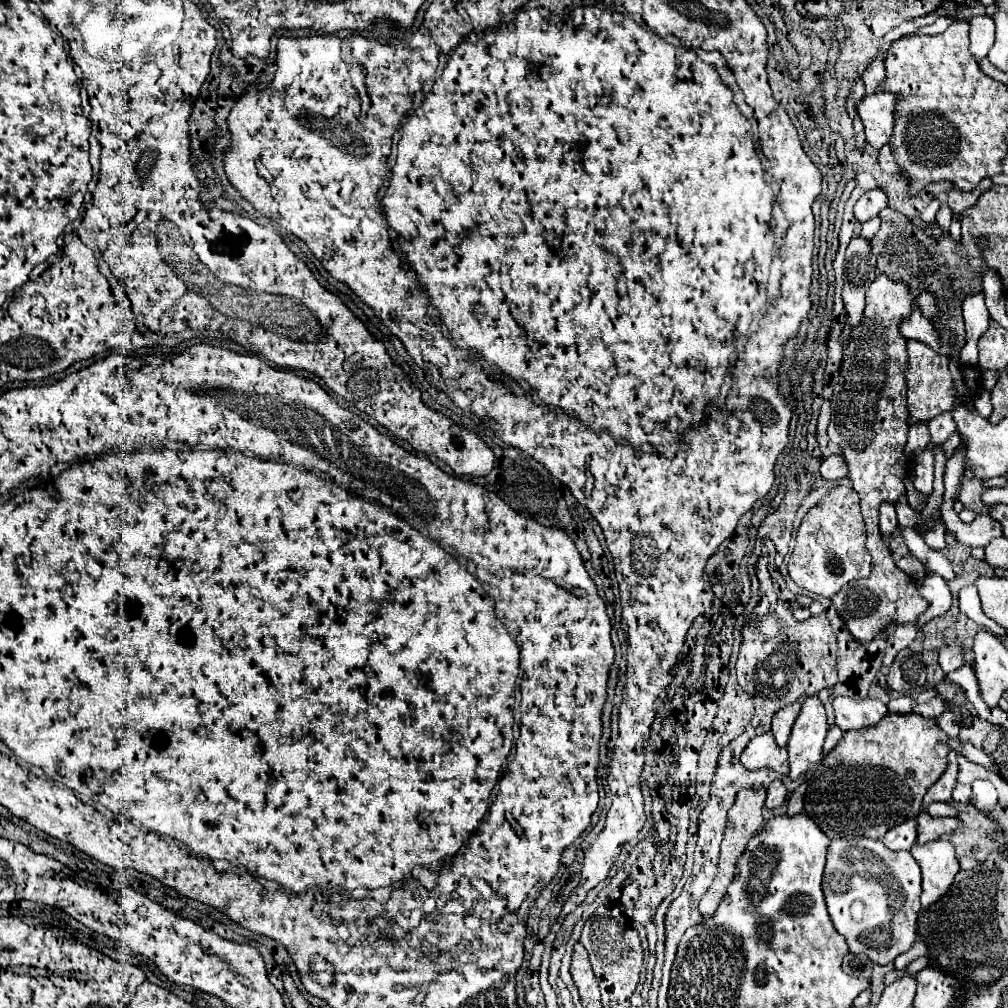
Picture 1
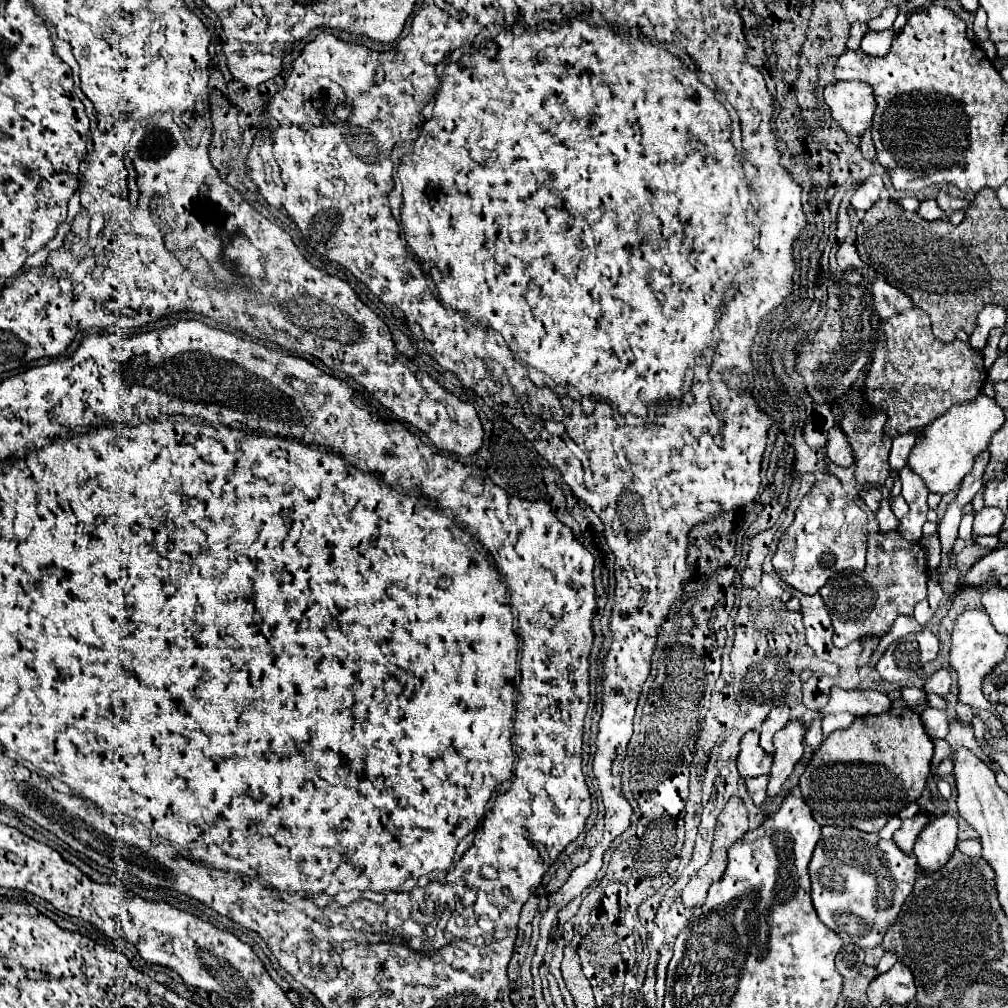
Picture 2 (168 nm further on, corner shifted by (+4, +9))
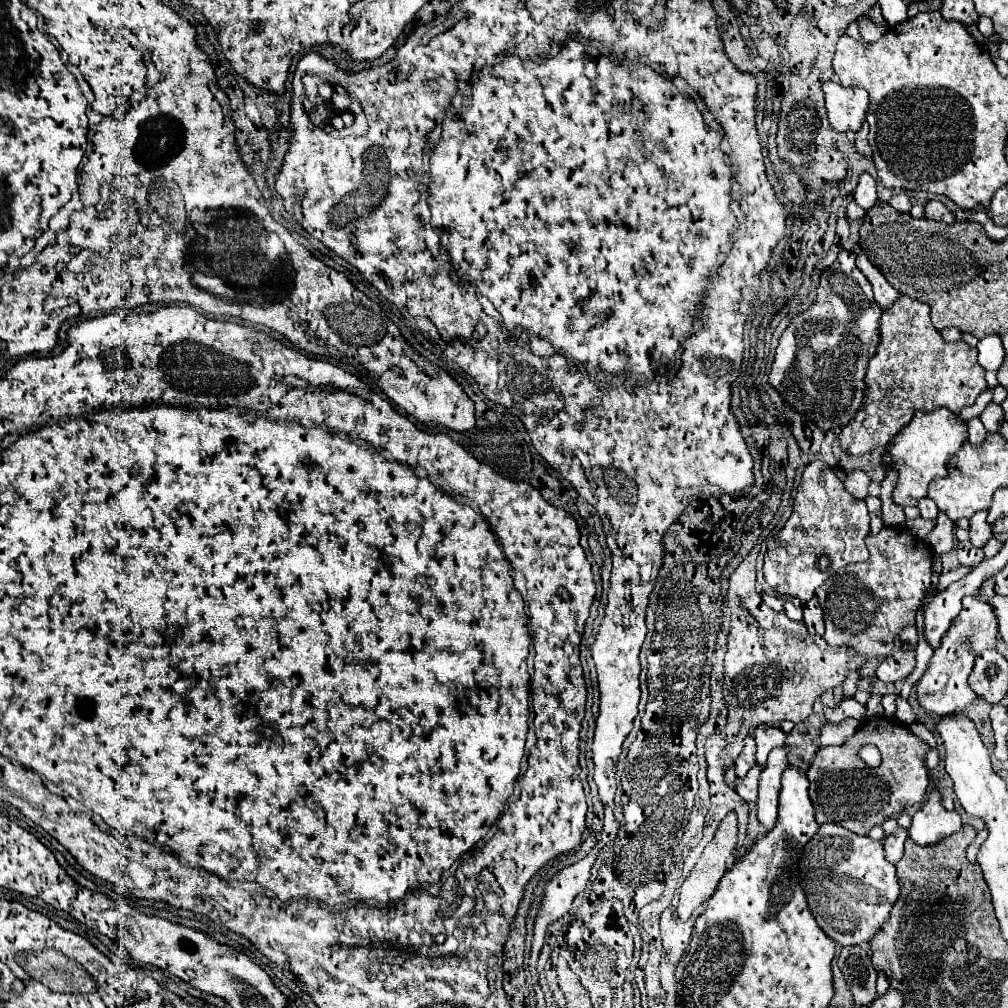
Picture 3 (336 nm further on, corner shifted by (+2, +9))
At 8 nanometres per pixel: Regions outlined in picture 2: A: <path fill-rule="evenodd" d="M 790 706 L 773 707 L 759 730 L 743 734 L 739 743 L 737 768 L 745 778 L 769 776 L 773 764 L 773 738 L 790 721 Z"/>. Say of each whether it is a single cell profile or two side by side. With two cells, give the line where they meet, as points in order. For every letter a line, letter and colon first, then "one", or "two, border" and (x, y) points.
A: two, border (759, 730), (759, 744), (772, 754)

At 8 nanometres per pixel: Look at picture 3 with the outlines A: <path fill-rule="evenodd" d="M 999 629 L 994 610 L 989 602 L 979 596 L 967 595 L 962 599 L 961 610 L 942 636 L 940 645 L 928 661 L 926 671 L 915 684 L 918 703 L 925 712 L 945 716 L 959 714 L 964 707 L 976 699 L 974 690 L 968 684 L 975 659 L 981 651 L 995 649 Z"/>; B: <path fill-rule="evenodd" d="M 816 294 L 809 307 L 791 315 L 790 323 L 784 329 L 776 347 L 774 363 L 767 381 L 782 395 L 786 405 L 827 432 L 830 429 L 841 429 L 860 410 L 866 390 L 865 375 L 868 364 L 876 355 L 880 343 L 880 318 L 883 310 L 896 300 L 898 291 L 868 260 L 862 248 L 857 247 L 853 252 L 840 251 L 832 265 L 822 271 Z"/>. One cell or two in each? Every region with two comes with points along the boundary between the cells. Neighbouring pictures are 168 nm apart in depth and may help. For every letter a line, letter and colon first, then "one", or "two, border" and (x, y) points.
A: one
B: two, border (855, 251), (854, 261), (857, 268), (871, 284), (873, 299), (882, 310)

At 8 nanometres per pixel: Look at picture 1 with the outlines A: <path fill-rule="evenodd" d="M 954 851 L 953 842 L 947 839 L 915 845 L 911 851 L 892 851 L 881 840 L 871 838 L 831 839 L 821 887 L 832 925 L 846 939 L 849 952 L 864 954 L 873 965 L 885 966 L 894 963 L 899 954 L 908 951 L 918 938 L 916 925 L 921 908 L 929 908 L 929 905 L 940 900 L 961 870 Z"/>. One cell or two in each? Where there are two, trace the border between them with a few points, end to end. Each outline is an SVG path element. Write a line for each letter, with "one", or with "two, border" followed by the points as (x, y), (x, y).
A: two, border (911, 851), (911, 855), (920, 868), (920, 905), (922, 907)

